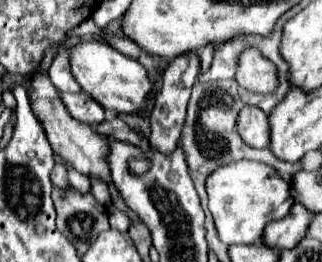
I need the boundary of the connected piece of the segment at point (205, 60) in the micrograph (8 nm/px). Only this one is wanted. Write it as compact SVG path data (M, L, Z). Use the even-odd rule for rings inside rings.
M213 43L202 48L202 50L198 50L200 58L200 73L206 72L206 70L210 67L216 46L217 44Z

